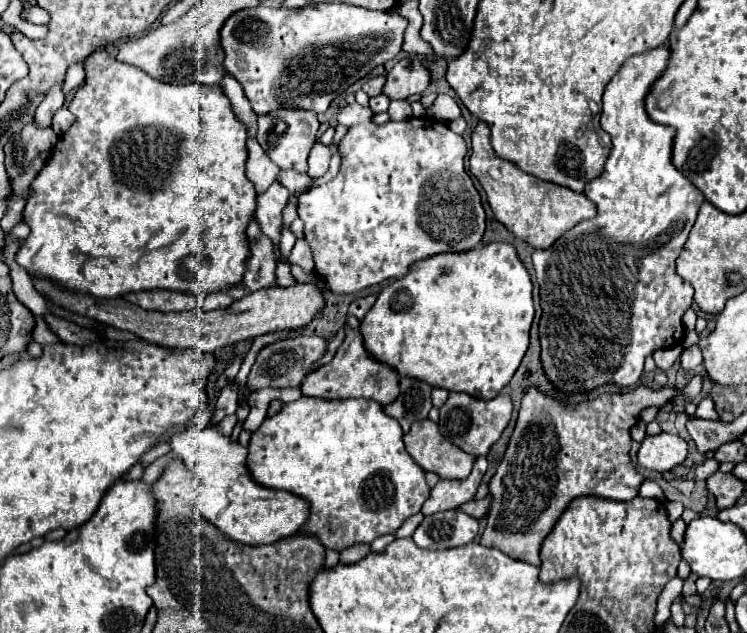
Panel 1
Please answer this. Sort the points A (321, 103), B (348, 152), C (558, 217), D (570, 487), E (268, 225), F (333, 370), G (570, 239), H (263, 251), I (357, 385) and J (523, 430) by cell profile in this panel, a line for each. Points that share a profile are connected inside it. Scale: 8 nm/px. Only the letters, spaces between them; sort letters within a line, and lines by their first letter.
A
B
C
D J
E
F I
G
H

